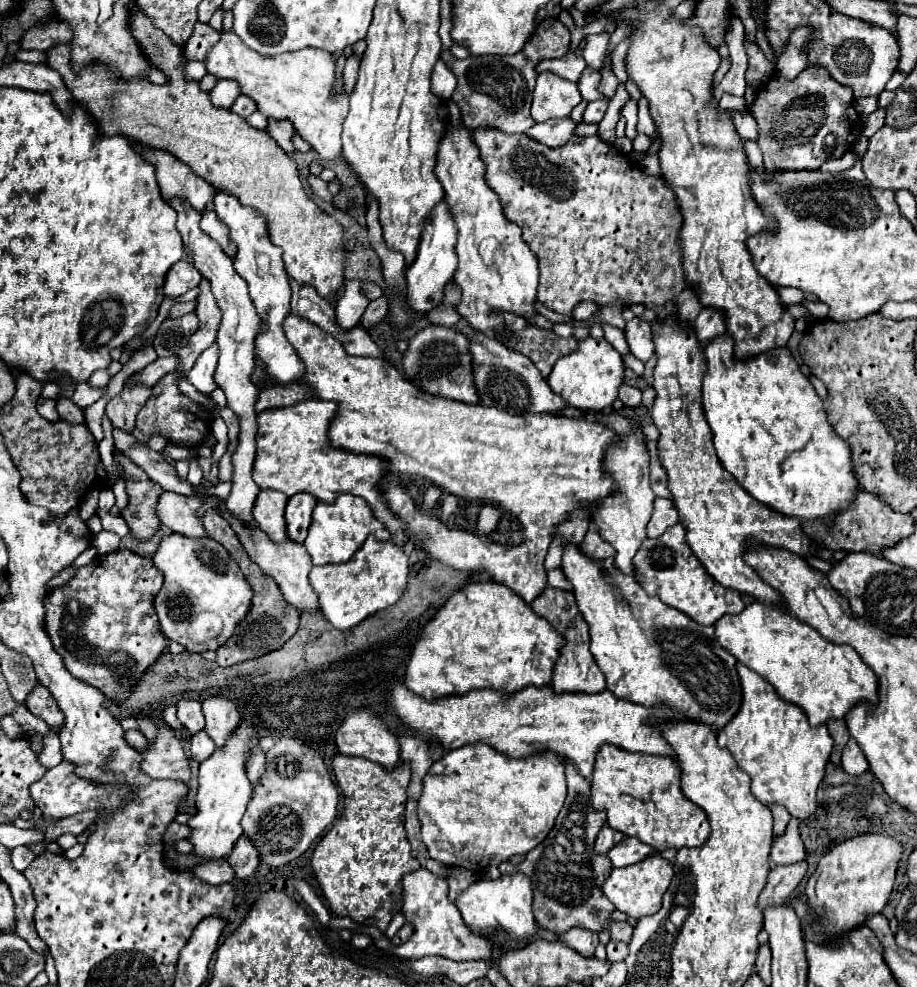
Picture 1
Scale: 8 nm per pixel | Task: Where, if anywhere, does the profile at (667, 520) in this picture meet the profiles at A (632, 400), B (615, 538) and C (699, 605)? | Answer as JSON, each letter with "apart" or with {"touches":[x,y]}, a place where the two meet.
{"A":"apart","B":{"touches":[650,517]},"C":{"touches":[663,532]}}

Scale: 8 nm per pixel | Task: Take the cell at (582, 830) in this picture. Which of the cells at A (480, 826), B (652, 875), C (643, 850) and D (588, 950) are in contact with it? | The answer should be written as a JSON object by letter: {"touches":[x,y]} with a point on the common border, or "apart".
{"A":{"touches":[559,810]},"B":{"touches":[604,893]},"C":{"touches":[609,860]},"D":{"touches":[579,927]}}

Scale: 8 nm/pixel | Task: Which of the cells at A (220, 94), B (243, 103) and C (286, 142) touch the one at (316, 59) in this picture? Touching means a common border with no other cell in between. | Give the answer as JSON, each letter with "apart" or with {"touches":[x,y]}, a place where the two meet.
{"A":{"touches":[234,80]},"B":{"touches":[251,99]},"C":{"touches":[286,120]}}

